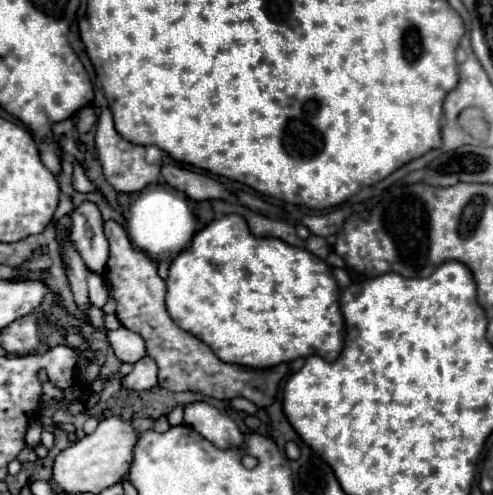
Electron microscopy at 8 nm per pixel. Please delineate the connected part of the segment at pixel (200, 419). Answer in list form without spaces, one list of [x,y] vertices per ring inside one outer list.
[[[196,401],[186,405],[184,423],[194,427],[216,447],[242,447],[244,433],[240,431],[240,427],[210,403]]]

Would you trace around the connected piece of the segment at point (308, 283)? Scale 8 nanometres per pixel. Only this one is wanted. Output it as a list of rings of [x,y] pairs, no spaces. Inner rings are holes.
[[[226,215],[196,233],[192,245],[172,261],[166,287],[170,317],[184,331],[202,339],[224,363],[266,369],[310,355],[334,361],[344,347],[340,289],[332,269],[306,249],[292,247],[274,237],[254,237],[240,215]]]

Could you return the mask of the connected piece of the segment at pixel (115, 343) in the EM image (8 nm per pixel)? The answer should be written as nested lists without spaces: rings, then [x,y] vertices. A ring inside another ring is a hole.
[[[126,327],[110,331],[108,341],[120,363],[136,363],[138,359],[142,359],[146,355],[144,339]]]

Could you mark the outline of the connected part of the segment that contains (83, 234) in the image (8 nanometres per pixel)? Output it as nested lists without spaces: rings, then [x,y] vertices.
[[[86,201],[72,211],[70,219],[70,239],[74,241],[78,255],[86,263],[88,271],[102,275],[108,261],[108,241],[102,231],[102,217],[98,207]]]

